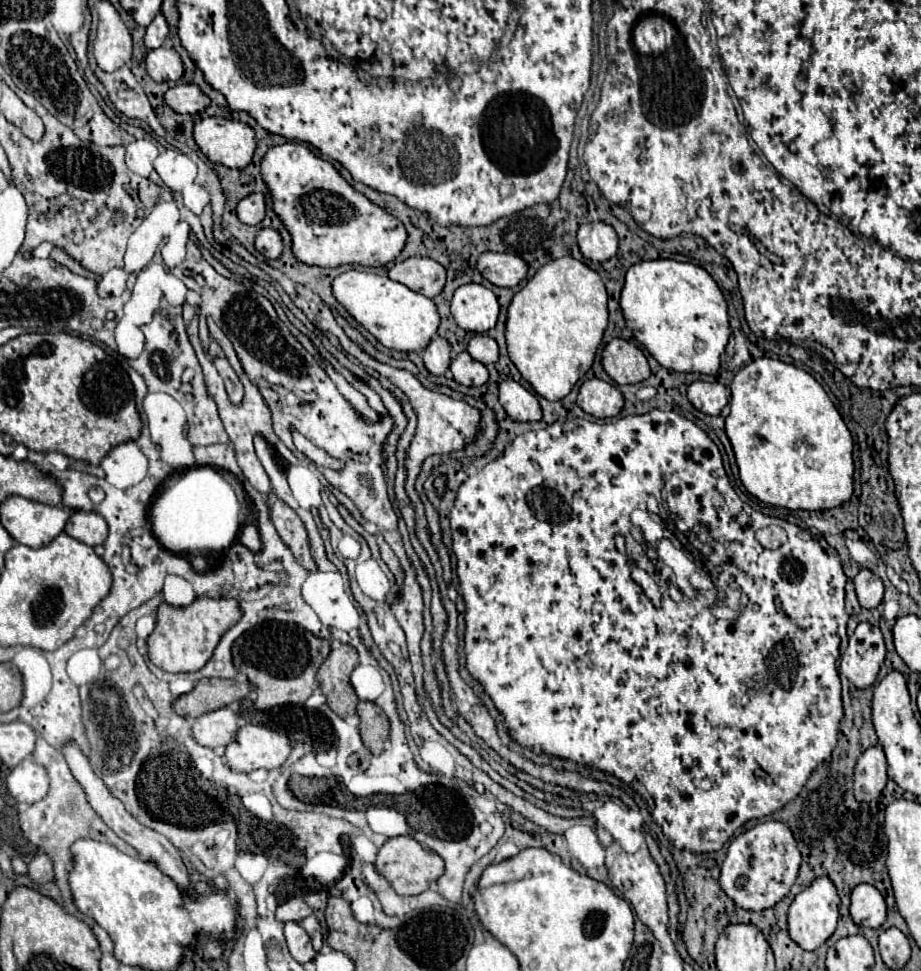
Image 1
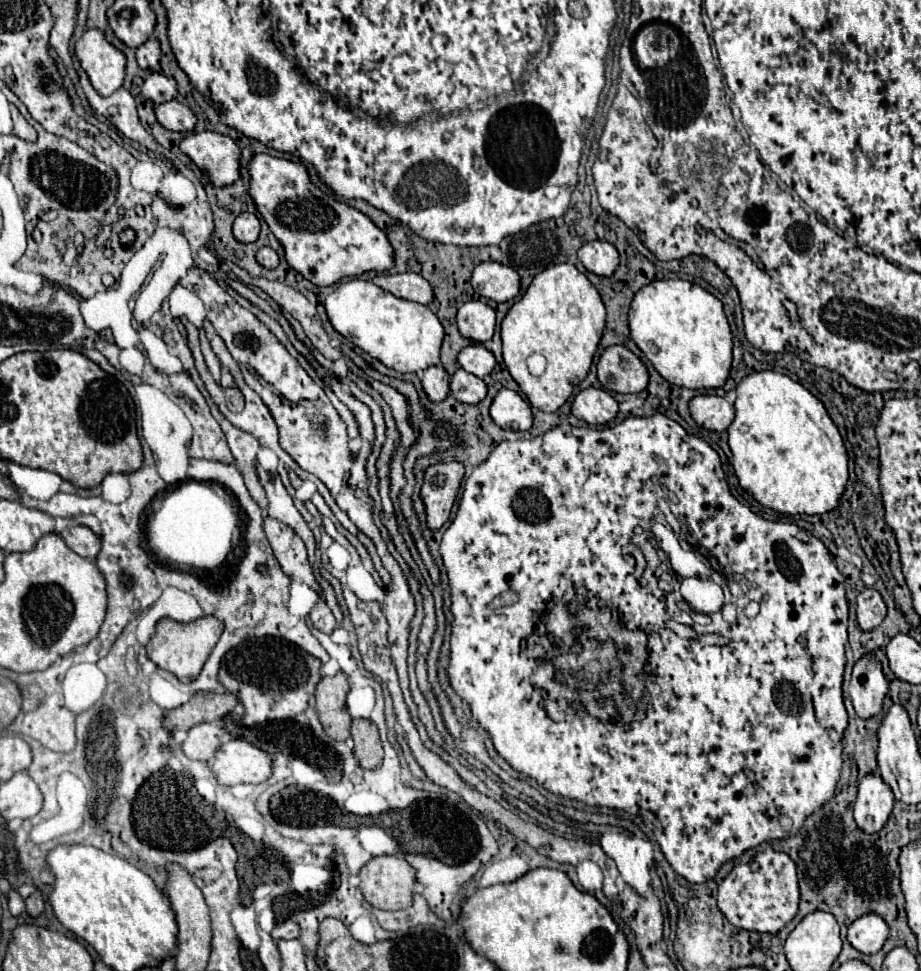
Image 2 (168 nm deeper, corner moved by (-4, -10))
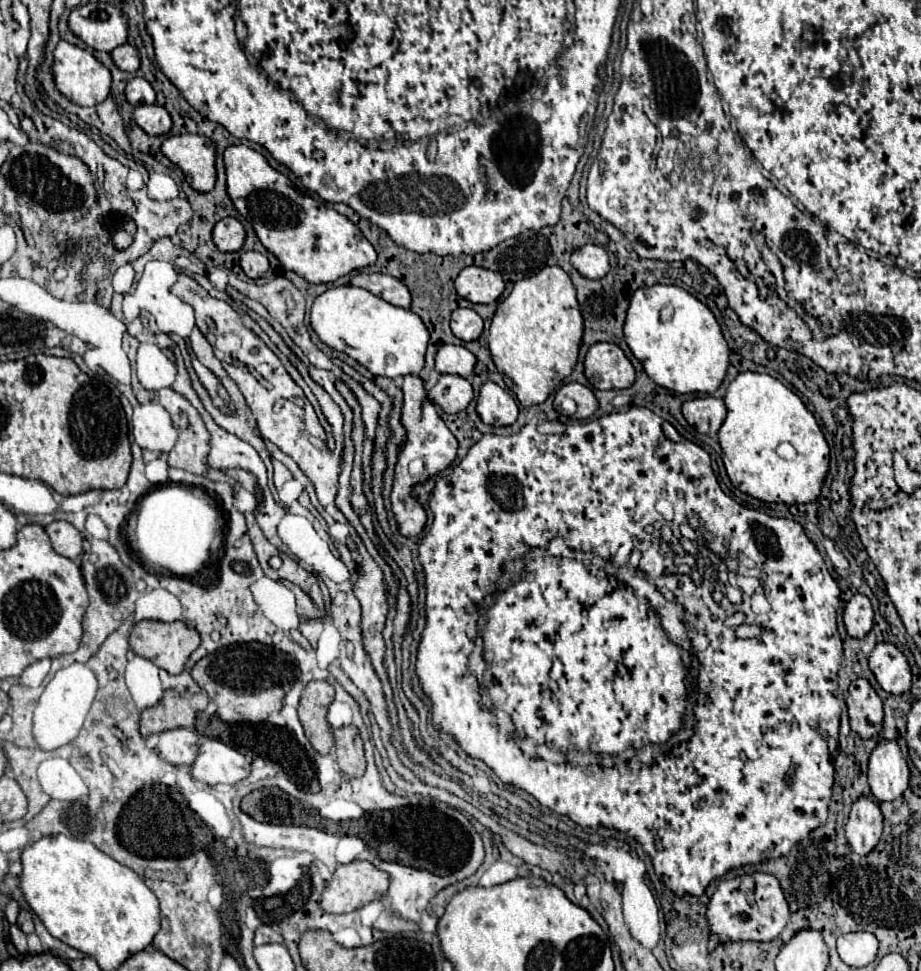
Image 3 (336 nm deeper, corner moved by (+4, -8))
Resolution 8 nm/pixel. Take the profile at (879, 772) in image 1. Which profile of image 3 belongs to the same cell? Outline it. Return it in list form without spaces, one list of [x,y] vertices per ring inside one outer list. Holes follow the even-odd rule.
[[[859,796],[849,812],[845,836],[857,854],[869,854],[879,842],[883,830],[883,816],[879,804],[871,796]]]

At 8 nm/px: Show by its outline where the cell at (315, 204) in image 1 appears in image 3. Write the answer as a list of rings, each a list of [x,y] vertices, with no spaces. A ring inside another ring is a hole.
[[[237,144],[229,146],[223,156],[227,192],[235,208],[251,222],[261,244],[279,258],[285,270],[299,274],[307,282],[327,284],[377,262],[375,248],[349,218],[331,206],[297,192],[293,182],[271,168],[263,154],[245,144]]]

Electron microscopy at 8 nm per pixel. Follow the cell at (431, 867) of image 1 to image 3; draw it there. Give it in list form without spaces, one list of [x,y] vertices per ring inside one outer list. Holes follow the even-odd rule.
[[[355,860],[335,870],[333,878],[321,898],[321,906],[327,912],[343,914],[367,906],[375,898],[385,896],[389,888],[389,874],[379,870],[367,860]]]

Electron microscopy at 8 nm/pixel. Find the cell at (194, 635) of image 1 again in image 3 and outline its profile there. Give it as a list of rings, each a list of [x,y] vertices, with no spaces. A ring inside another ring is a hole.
[[[145,620],[145,622],[137,622],[133,626],[129,644],[135,654],[149,658],[153,664],[167,670],[169,674],[181,674],[185,670],[189,656],[201,644],[201,636],[195,628],[189,628],[185,622],[169,622],[167,624],[167,622],[157,622],[157,620]]]

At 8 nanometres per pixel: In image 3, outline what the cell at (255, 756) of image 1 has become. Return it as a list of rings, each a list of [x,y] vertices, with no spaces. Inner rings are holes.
[[[207,738],[199,748],[191,774],[205,784],[237,784],[251,774],[251,762],[221,740]]]

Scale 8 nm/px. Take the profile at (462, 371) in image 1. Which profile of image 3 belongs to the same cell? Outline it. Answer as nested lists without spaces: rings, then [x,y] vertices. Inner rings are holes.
[[[443,374],[439,382],[429,390],[429,398],[449,414],[461,412],[473,400],[473,386],[457,374]]]

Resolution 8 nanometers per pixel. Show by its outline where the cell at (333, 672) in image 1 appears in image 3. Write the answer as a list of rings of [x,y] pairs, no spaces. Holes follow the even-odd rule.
[[[327,680],[309,682],[301,694],[299,720],[305,728],[307,738],[311,740],[313,748],[319,754],[329,754],[335,744],[333,730],[327,722],[327,710],[333,698],[335,698],[335,688]]]

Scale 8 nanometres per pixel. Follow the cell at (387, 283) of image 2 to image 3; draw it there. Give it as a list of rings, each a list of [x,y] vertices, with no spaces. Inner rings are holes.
[[[361,272],[361,274],[355,274],[349,284],[365,288],[365,290],[381,296],[383,300],[387,300],[393,306],[401,306],[401,308],[411,306],[409,288],[401,280],[397,280],[389,274],[365,274],[365,272]]]

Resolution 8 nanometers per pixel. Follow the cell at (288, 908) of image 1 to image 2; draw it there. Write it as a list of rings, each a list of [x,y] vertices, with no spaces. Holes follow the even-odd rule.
[[[287,920],[283,924],[277,924],[273,930],[271,930],[271,936],[275,940],[291,940],[291,938],[297,938],[299,936],[299,926],[297,922],[293,920]]]

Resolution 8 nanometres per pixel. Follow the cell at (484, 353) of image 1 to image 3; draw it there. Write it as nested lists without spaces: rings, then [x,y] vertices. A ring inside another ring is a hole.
[[[445,344],[437,352],[435,370],[441,374],[459,374],[463,378],[471,378],[475,362],[477,362],[475,354],[469,352],[465,346]]]

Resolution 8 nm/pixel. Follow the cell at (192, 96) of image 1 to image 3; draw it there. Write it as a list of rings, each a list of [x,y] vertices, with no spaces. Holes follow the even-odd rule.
[[[141,104],[133,112],[133,120],[151,136],[167,134],[173,128],[169,112],[159,104]]]

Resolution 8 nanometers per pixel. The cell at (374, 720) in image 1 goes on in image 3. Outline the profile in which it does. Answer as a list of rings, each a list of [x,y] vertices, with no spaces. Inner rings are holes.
[[[343,726],[333,732],[335,746],[337,746],[337,762],[347,776],[363,776],[365,772],[365,754],[363,754],[363,740],[355,726]]]

